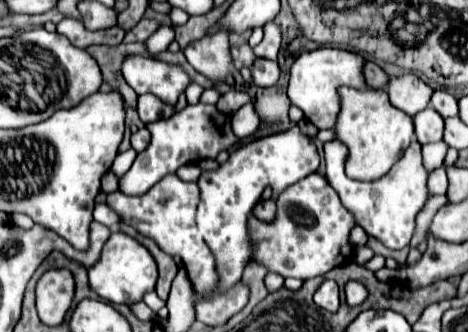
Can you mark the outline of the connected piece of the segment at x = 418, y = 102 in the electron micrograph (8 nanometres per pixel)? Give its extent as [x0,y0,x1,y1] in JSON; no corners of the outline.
[387,74,433,116]

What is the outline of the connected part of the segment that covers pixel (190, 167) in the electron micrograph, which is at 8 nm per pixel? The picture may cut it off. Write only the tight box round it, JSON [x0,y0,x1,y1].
[176,163,201,182]

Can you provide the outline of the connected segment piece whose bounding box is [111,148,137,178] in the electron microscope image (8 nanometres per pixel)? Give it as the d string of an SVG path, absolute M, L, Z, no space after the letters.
M129 148L127 152L121 152L121 154L115 158L115 162L113 162L113 166L111 166L111 172L113 172L117 178L125 176L125 174L127 174L127 170L131 168L131 164L133 164L135 156L137 156L137 152L135 152L133 148Z

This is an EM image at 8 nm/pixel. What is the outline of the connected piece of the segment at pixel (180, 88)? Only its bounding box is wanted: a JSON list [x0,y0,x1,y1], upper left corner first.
[123,56,193,106]

